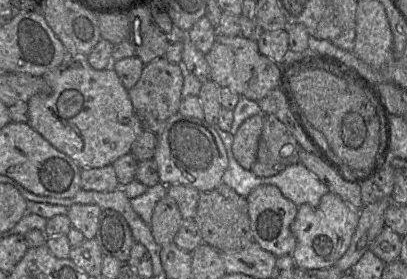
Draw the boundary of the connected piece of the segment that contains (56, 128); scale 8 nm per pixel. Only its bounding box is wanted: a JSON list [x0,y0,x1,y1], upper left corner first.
[27,56,144,169]

